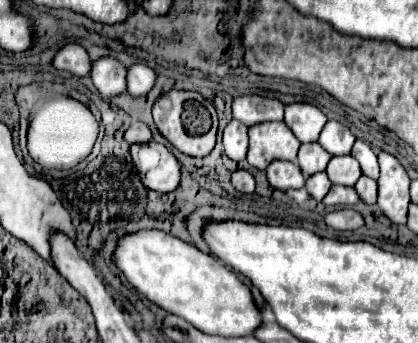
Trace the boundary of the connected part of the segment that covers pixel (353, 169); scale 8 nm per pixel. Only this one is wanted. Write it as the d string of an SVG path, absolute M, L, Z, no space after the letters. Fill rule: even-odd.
M334 156L328 162L326 174L332 184L342 184L342 186L354 186L356 180L362 176L362 170L354 156Z

